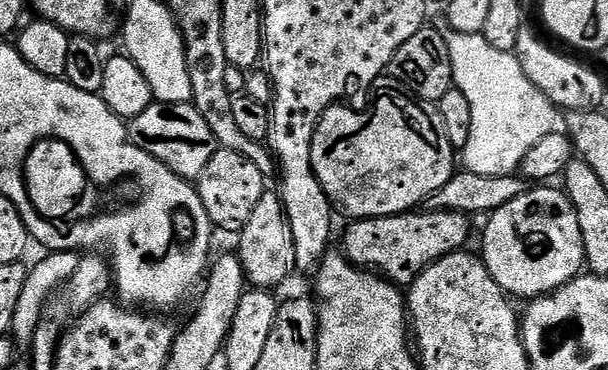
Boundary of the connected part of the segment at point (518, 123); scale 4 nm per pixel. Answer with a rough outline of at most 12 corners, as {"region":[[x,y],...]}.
{"region":[[444,32],[464,170],[514,174],[559,123],[516,54]]}

